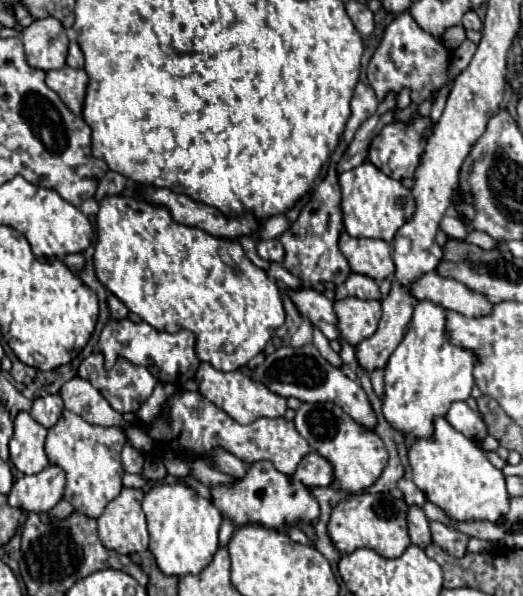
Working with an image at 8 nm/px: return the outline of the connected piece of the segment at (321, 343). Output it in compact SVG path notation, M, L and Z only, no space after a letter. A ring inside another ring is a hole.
M314 330L314 346L320 350L320 354L332 364L332 366L336 366L336 368L340 368L342 366L342 360L340 360L340 356L330 348L330 342L328 342L328 338L320 332L320 330Z

